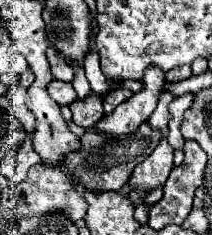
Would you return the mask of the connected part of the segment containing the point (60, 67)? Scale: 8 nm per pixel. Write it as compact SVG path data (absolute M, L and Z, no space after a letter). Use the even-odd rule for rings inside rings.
M49 47L49 51L47 51L47 59L49 59L49 63L51 63L51 73L53 73L55 79L65 81L65 83L71 83L71 81L73 81L73 77L75 77L73 67L67 65L67 63L61 59L61 55L57 55L55 49Z

